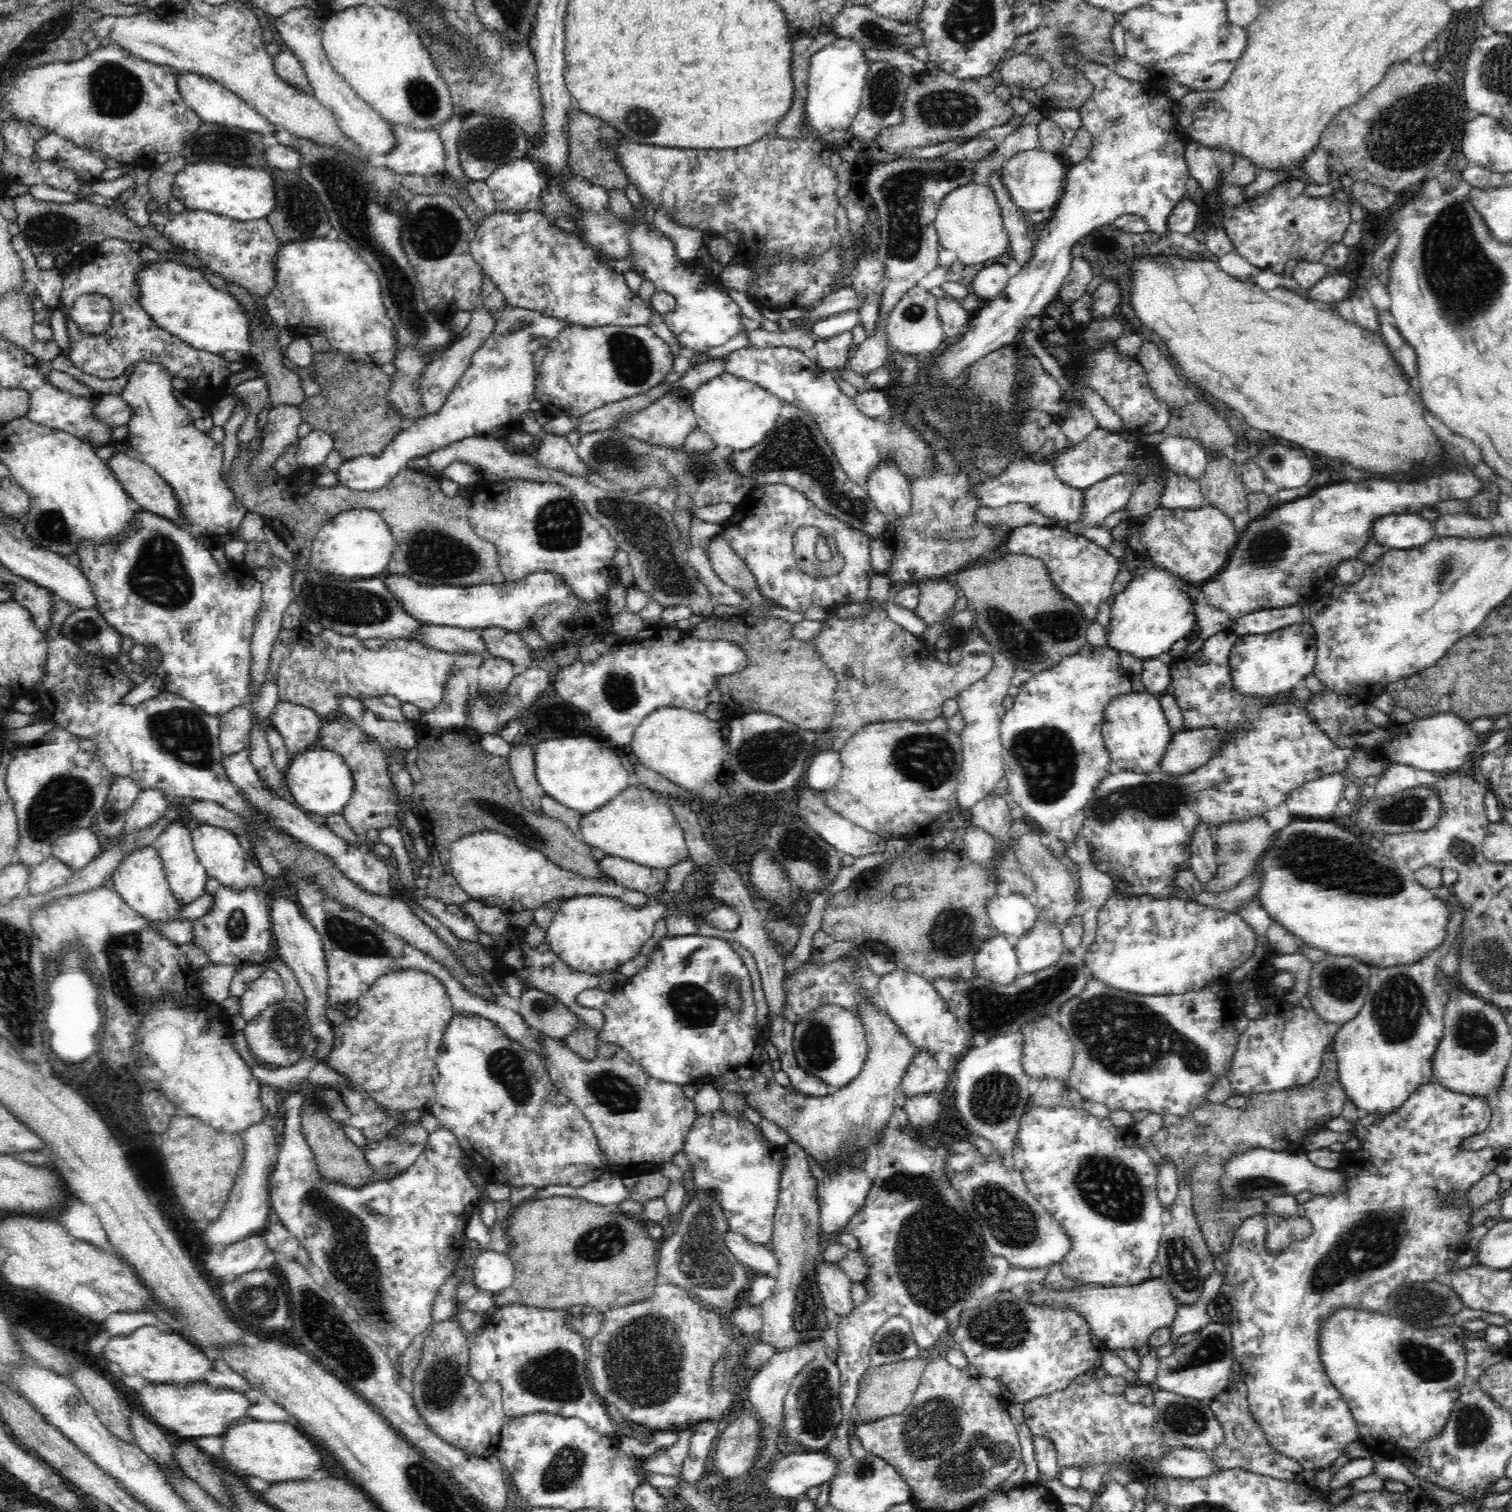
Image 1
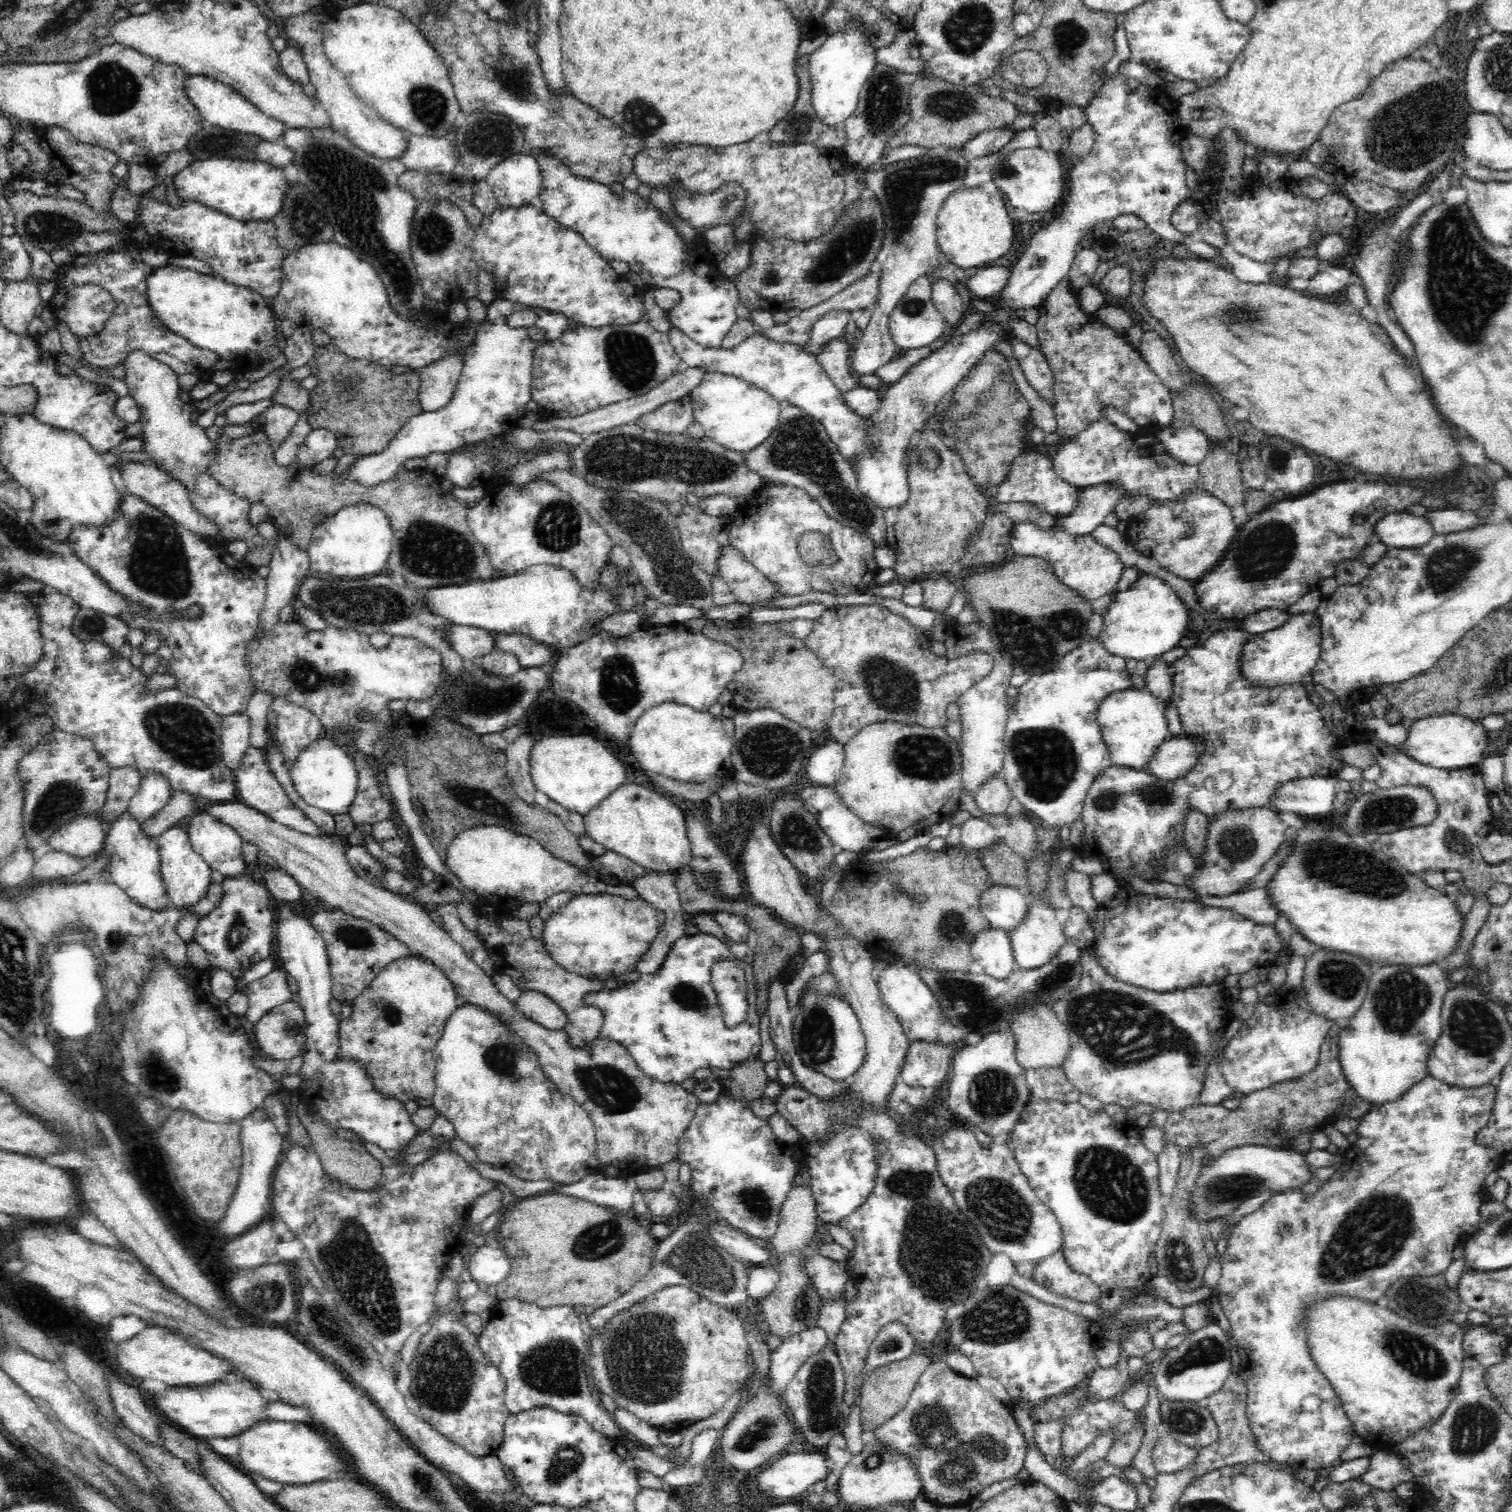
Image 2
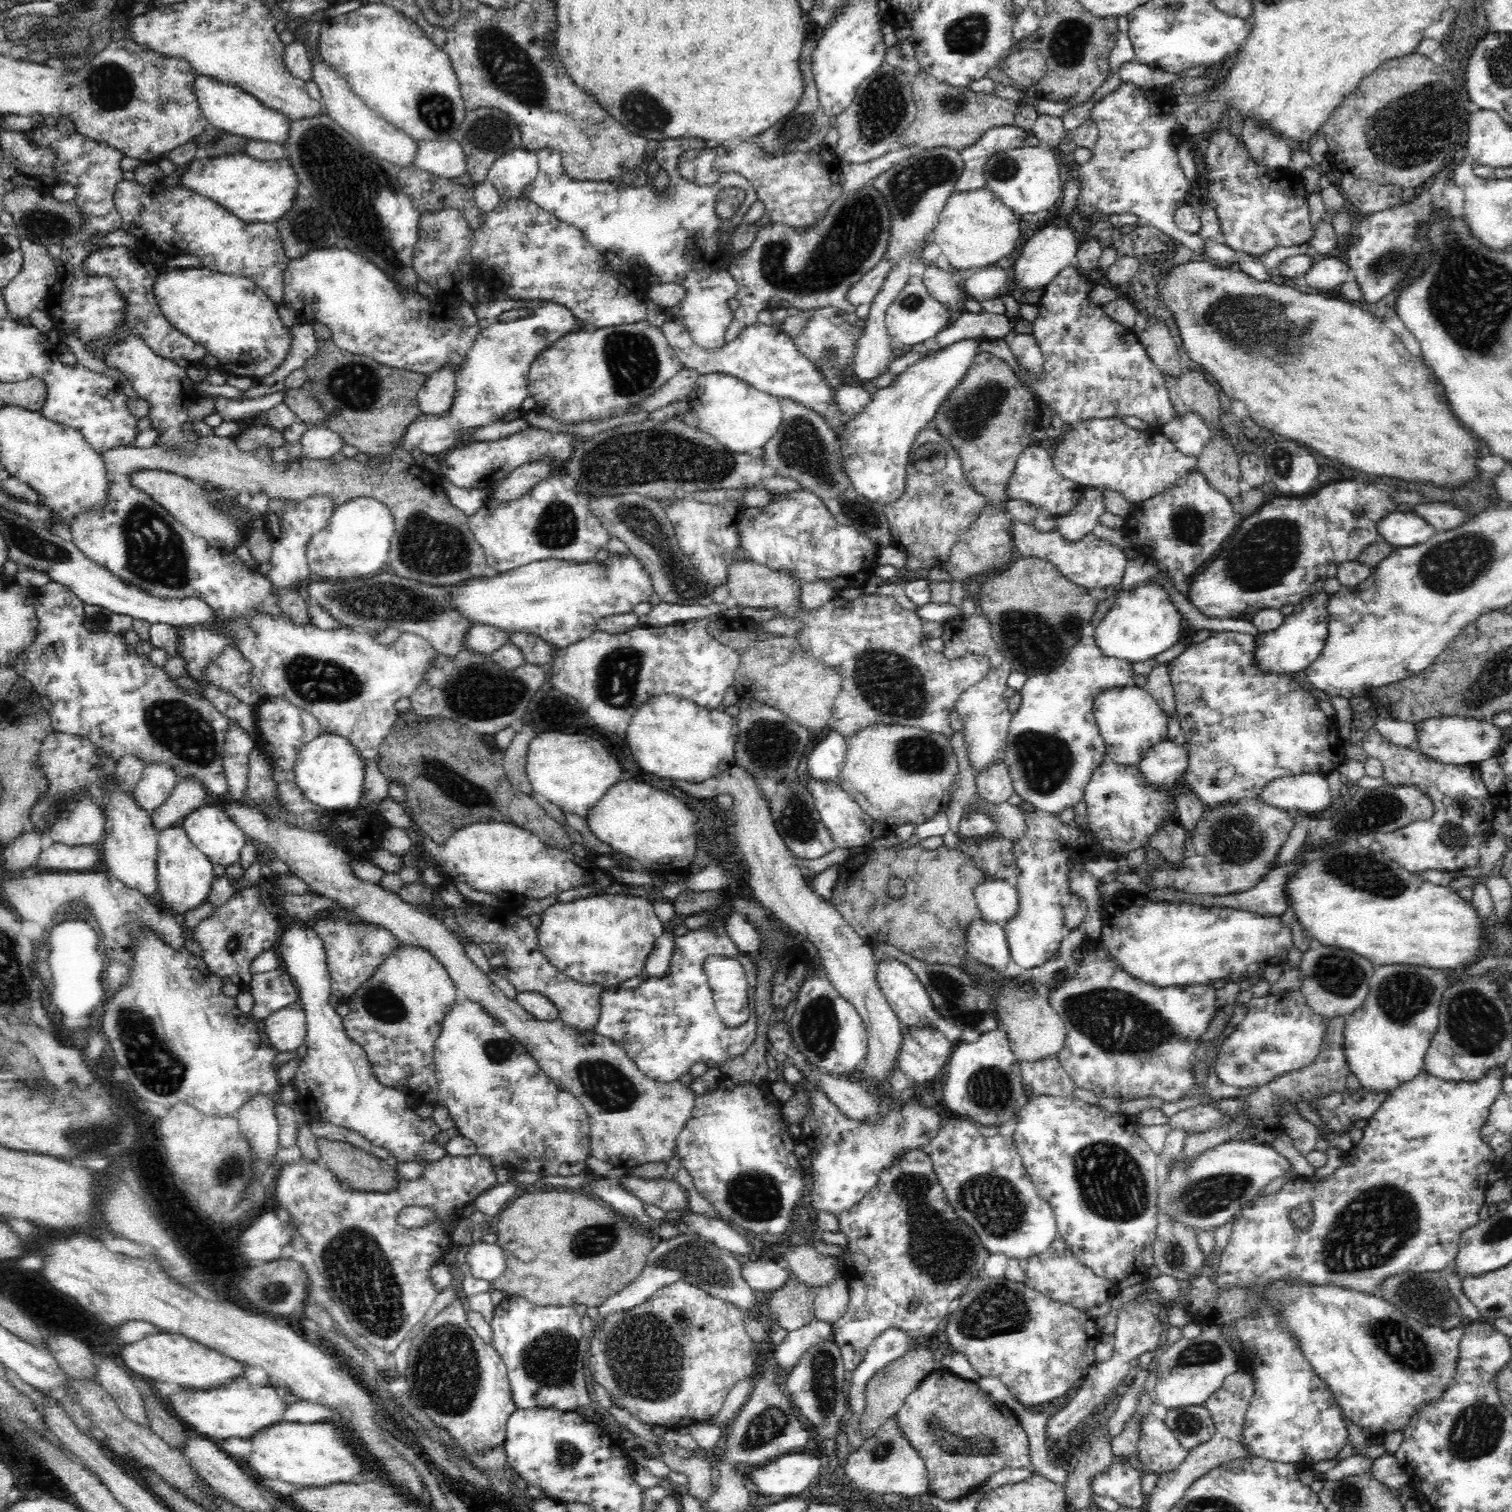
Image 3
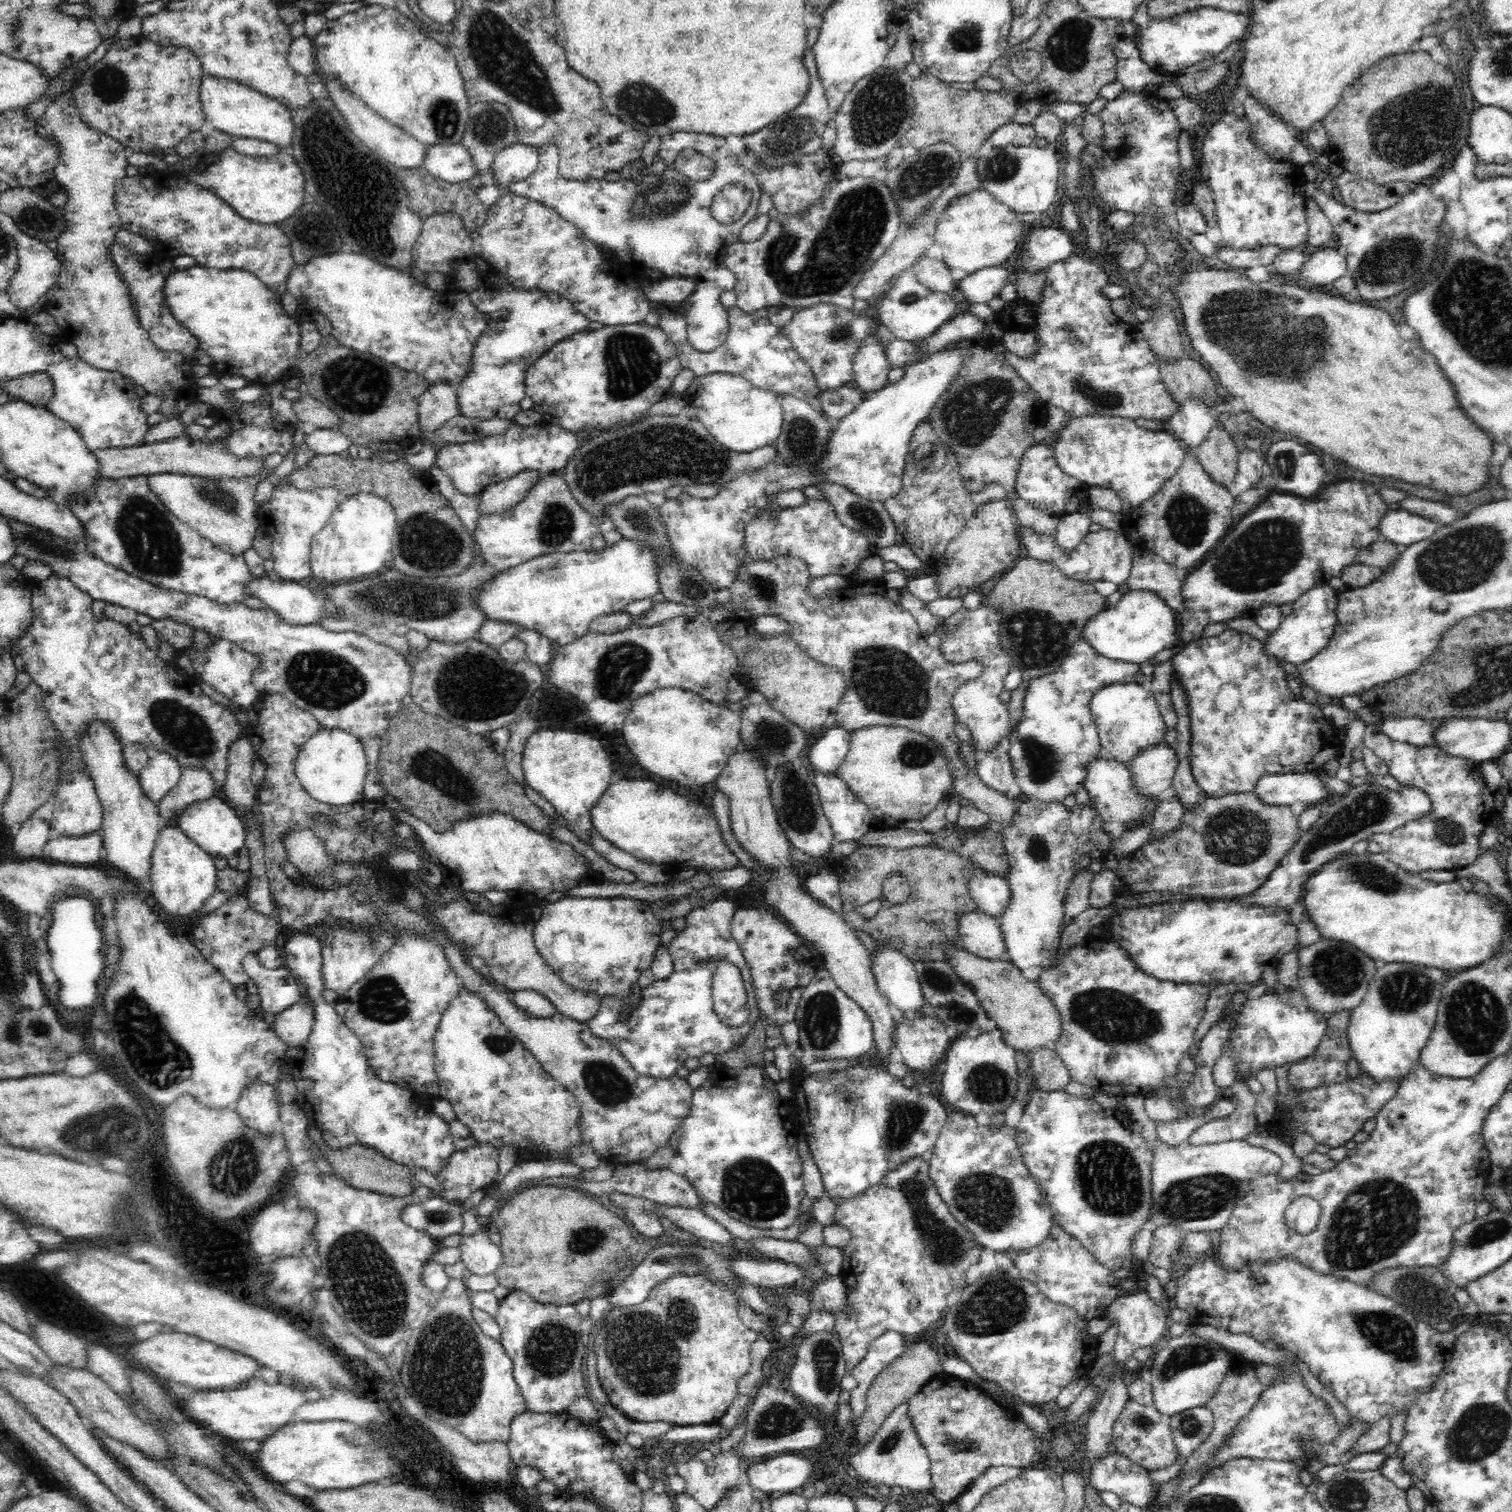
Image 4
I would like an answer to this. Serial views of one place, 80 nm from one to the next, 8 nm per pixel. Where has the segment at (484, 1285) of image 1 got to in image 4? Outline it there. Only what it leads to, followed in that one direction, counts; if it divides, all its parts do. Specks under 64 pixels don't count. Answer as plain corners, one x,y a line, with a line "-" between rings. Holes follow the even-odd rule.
478,1230
473,1236
462,1236
461,1241
458,1247
467,1274
486,1277
497,1272
503,1262
503,1255
499,1247
489,1240
489,1236

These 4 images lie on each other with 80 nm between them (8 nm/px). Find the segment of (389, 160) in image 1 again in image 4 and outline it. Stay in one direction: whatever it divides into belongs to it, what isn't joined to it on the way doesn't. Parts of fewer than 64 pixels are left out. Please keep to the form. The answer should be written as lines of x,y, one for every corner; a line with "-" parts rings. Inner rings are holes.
462,143
429,145
422,166
436,178
449,183
462,183
476,173
472,155

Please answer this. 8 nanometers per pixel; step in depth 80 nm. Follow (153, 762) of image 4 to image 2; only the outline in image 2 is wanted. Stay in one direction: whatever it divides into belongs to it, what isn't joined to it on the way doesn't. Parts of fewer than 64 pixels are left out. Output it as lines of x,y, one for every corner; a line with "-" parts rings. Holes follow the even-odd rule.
149,772
141,778
140,788
128,805
128,813
132,819
138,819
144,824
168,804
171,796
172,784
164,774

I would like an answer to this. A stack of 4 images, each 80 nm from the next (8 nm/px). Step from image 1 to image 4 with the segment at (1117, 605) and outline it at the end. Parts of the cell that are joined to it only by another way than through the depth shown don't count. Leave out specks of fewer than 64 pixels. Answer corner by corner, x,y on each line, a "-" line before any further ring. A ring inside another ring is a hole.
1123,589
1123,595
1115,605
1098,612
1086,622
1081,636
1086,637
1101,657
1140,665
1153,659
1160,650
1176,644
1177,614
1158,593

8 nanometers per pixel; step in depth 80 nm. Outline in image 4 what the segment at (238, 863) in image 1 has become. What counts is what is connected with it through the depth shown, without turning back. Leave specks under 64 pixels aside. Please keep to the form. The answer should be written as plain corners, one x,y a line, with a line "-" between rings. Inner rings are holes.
219,794
201,802
188,804
178,816
176,824
178,824
177,828
190,837
192,842
210,853
212,858
224,858
224,860
239,853
240,848
244,846
244,839
248,832
245,818
236,813
235,807
228,804
227,800

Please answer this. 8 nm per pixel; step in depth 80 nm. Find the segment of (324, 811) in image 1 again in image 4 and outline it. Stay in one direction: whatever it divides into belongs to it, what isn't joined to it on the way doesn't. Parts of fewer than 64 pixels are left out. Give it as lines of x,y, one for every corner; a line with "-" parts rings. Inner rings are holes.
321,727
301,746
295,774
304,791
318,803
328,804
337,809
360,803
368,775
366,750
351,731
340,730
338,727
332,730

